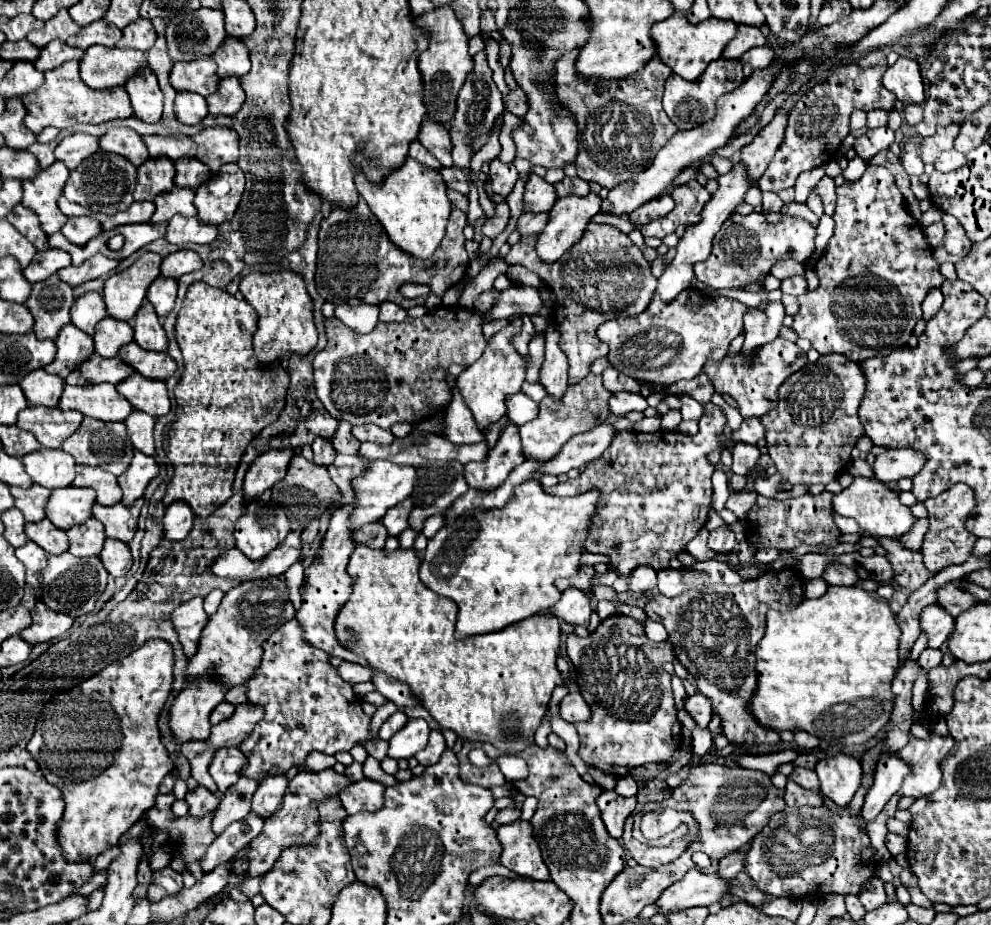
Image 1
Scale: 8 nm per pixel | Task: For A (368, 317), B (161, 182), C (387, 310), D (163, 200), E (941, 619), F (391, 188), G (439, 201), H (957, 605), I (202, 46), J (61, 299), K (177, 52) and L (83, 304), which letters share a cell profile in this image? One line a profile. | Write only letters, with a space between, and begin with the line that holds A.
A
B
C
D
E
F G
H
I K
J
L

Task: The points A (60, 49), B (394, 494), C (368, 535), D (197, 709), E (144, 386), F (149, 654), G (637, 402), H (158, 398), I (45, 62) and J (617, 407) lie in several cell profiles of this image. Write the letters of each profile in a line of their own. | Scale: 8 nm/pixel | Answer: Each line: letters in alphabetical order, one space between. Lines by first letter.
A I
B
C
D
E H
F
G J

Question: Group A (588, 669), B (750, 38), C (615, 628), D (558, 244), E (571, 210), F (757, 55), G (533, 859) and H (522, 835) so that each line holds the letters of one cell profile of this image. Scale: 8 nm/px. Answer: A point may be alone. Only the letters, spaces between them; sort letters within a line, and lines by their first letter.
A C
B
D E
F
G H

